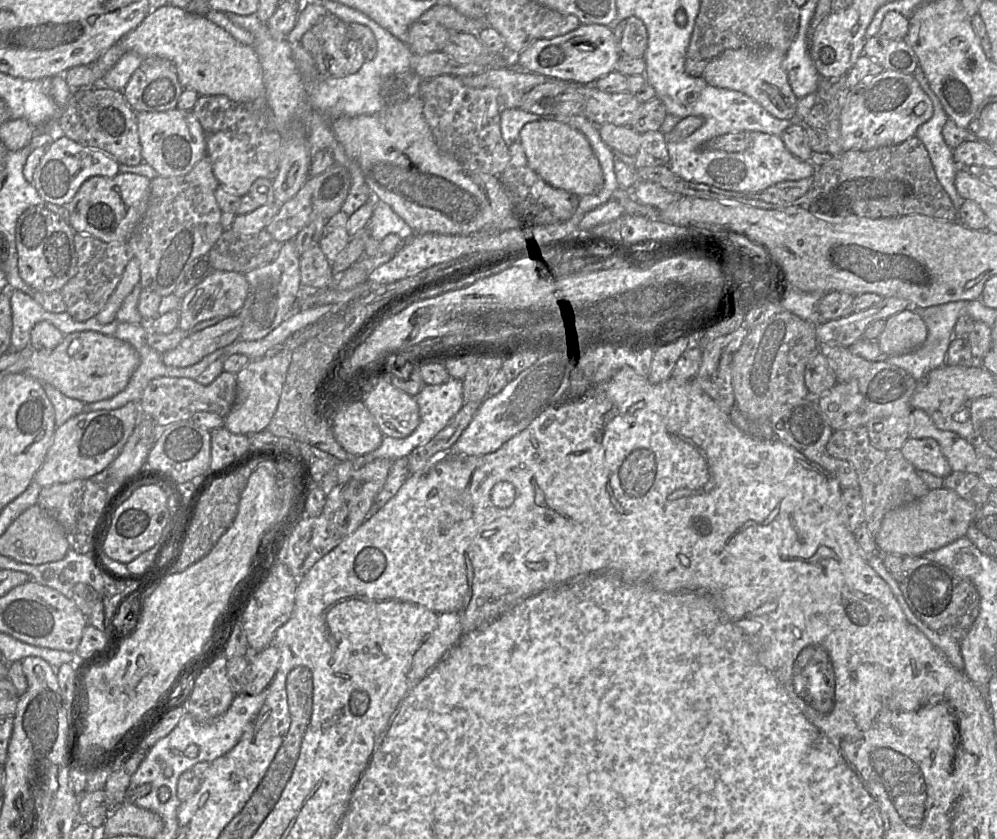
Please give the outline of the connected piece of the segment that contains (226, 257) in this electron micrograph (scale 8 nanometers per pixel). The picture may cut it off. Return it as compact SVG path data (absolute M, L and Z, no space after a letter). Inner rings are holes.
M229 227L223 231L208 254L215 270L233 271L245 274L250 270L273 261L277 257L282 244L283 243L275 240L266 228L253 234L241 234Z

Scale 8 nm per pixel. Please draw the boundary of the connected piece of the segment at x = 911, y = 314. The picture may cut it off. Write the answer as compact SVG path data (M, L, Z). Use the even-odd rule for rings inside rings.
M905 309L886 319L877 343L886 355L904 355L920 348L927 335L923 319L916 312Z

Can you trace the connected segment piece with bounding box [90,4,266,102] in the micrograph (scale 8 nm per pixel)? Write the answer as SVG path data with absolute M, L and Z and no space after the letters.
M170 4L151 10L134 30L108 48L90 65L96 74L96 82L101 82L107 72L127 52L133 52L143 59L152 56L167 59L173 64L181 86L184 89L195 90L200 95L224 95L235 102L249 102L266 96L263 71L254 47L239 42L205 15L187 12Z

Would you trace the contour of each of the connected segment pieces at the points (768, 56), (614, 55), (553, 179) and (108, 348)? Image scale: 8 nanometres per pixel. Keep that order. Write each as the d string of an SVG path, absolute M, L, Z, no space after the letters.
M773 48L725 50L709 62L702 78L711 86L744 93L776 118L791 119L796 114L798 98L794 95L782 66L785 55Z
M580 24L577 29L567 34L536 40L518 54L506 52L502 55L511 58L507 67L585 85L594 84L599 78L615 71L615 65L620 58L613 30L598 24Z
M539 120L524 125L519 133L528 165L546 183L577 196L596 194L603 187L601 166L586 136L568 124Z
M88 330L64 335L62 342L50 352L33 350L29 361L25 364L24 373L42 384L53 386L69 398L89 404L110 399L124 390L138 364L139 356L131 344L114 336Z

